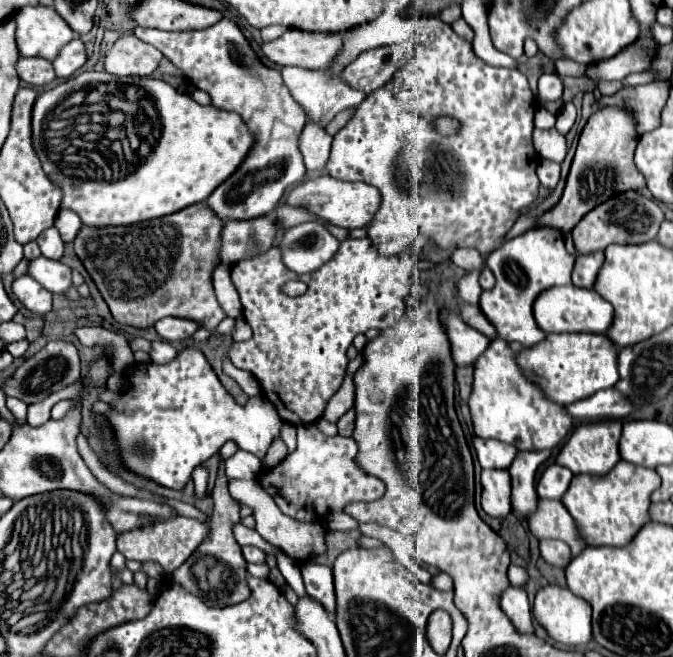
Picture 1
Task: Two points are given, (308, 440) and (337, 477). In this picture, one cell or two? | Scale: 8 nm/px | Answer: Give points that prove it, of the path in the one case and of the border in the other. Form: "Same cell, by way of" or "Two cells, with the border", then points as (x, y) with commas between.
Same cell, by way of (311, 467)

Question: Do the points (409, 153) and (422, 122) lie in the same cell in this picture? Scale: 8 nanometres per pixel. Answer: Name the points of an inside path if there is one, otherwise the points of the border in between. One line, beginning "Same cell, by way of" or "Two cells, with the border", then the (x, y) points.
Same cell, by way of (418, 139)

